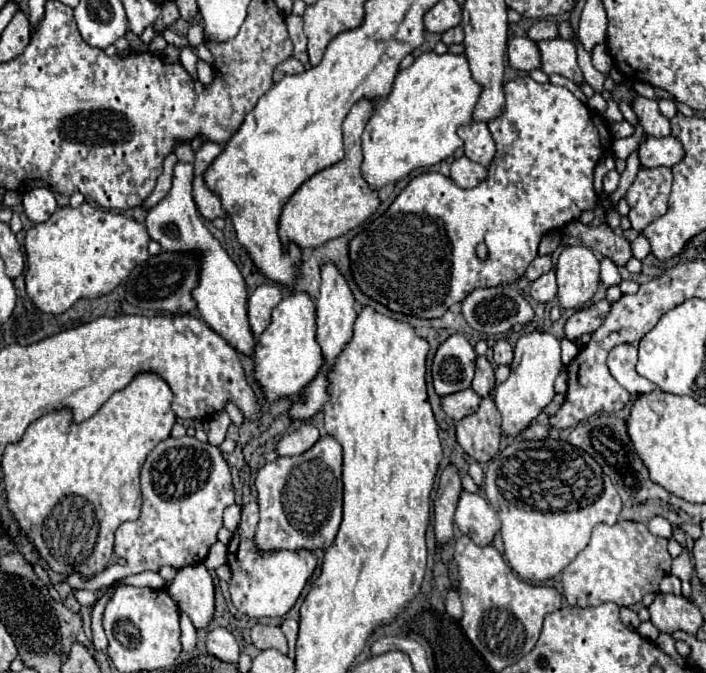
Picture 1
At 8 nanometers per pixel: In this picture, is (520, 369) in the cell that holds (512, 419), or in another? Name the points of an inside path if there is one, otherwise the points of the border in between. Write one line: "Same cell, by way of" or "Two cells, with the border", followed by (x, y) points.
Same cell, by way of (522, 394)

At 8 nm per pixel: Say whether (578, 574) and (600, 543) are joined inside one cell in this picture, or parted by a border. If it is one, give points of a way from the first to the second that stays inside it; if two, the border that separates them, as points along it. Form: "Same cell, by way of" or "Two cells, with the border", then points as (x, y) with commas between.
Same cell, by way of (588, 570)

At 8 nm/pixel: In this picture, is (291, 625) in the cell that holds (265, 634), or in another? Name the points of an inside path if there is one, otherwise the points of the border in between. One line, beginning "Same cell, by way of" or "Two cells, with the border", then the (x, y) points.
Two cells, with the border (278, 624), (281, 626), (281, 629), (283, 630), (285, 637), (287, 638), (288, 654)

